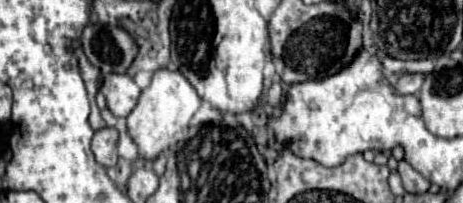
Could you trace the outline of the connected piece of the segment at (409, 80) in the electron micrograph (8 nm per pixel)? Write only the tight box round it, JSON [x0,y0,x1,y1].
[396,73,424,95]

